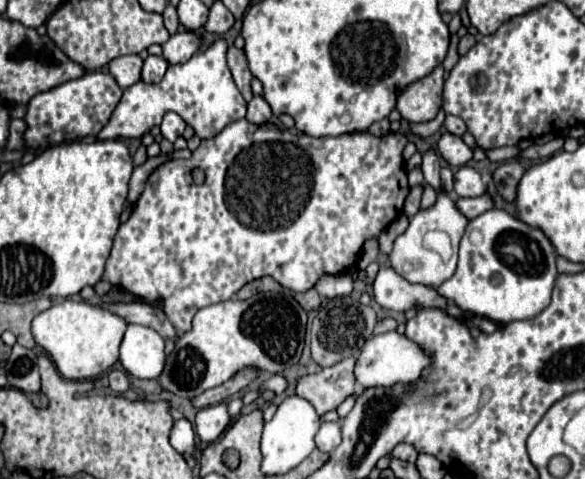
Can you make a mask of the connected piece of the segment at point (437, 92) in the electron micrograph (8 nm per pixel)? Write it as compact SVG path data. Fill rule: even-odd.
M437 67L431 75L411 83L407 89L399 91L397 111L409 123L427 123L443 107L443 67Z

